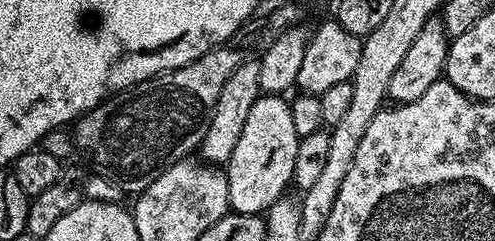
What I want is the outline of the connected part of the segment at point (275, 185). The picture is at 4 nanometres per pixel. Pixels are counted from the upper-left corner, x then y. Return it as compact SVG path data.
M263 94L254 104L245 120L245 129L237 139L237 148L233 156L225 163L225 173L229 184L230 209L237 214L263 214L278 198L284 197L292 185L293 160L297 160L297 129L293 126L291 103L286 97L278 94Z

